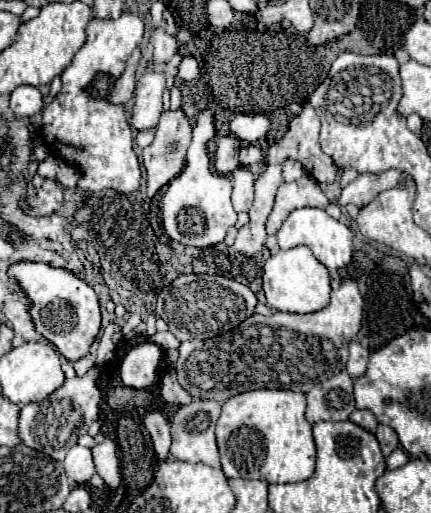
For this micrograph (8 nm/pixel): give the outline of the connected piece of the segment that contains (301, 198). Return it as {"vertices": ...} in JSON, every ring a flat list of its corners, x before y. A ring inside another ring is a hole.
{"vertices":[[304,175,298,181,292,183,282,183,276,195,276,203,274,209,268,217,268,225,266,231,268,235,278,233,280,225,284,223,284,219,300,207,320,207,326,209,330,205,330,199,324,195,324,191,320,189,320,185,316,183,316,179]]}

